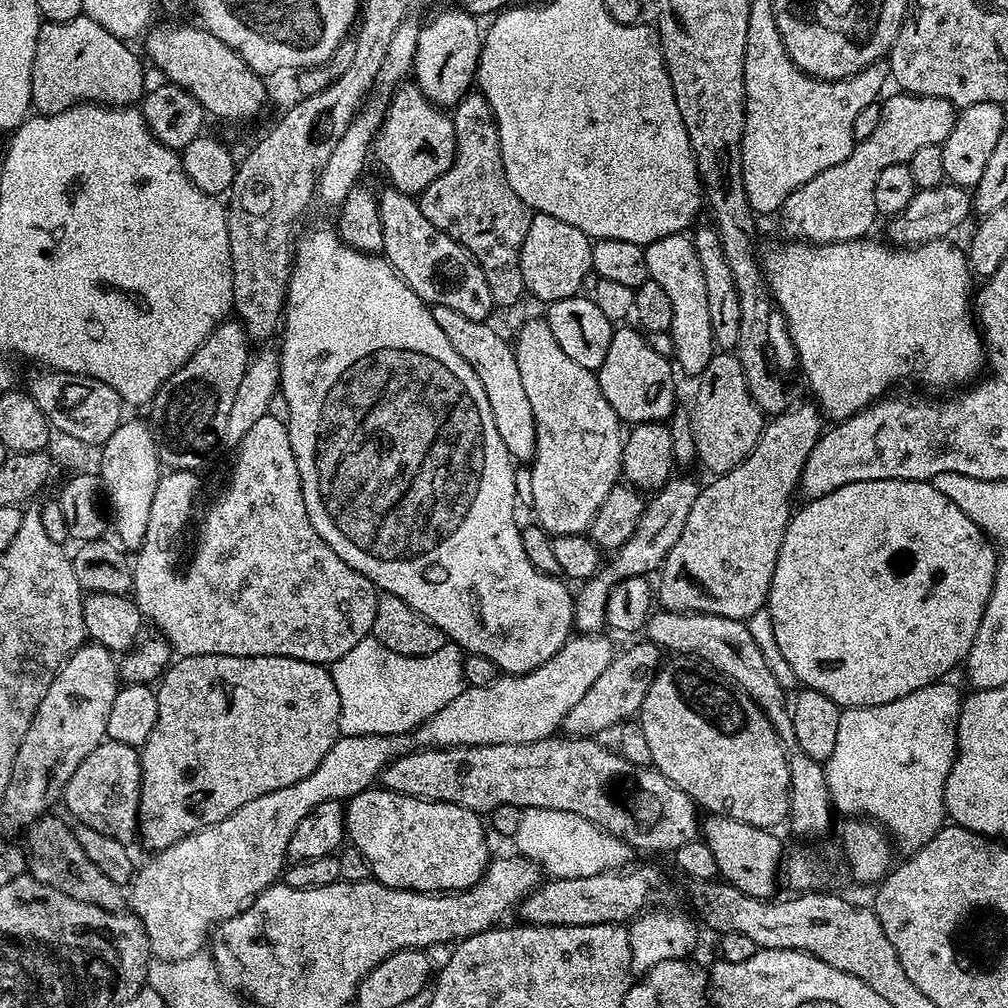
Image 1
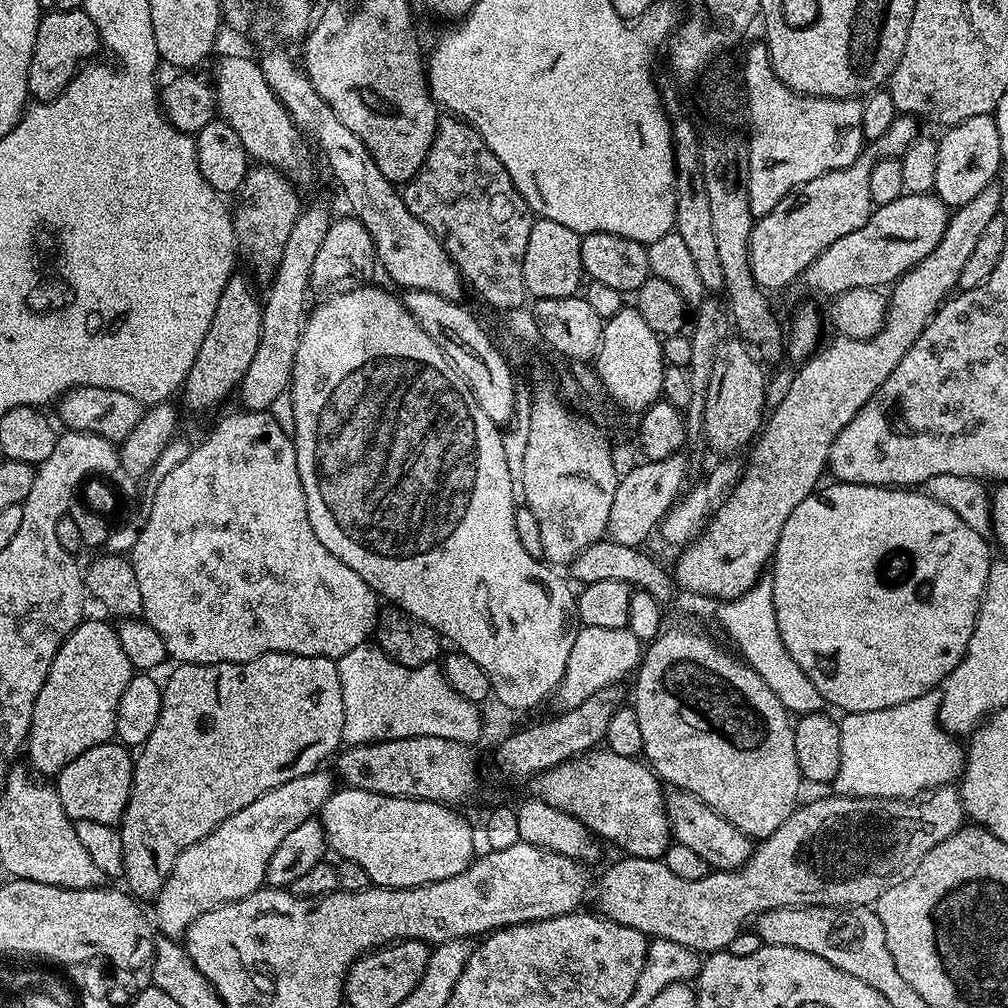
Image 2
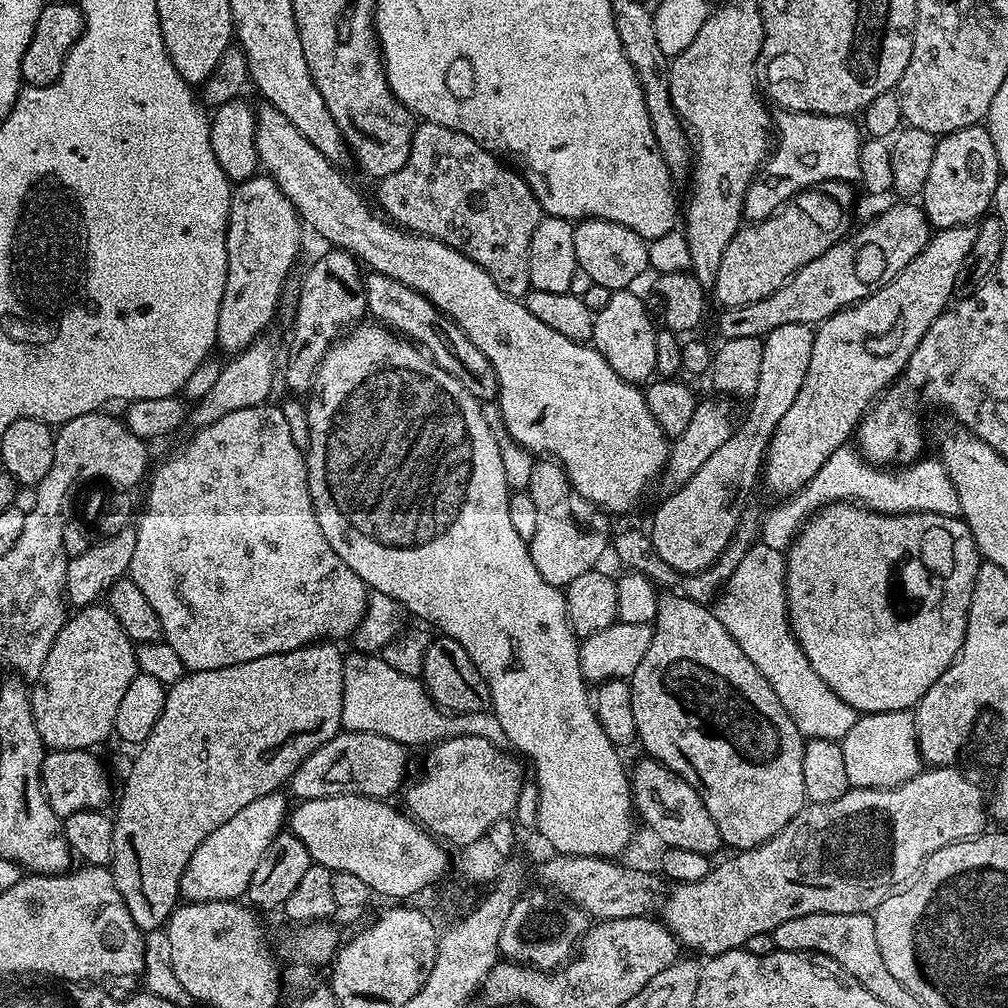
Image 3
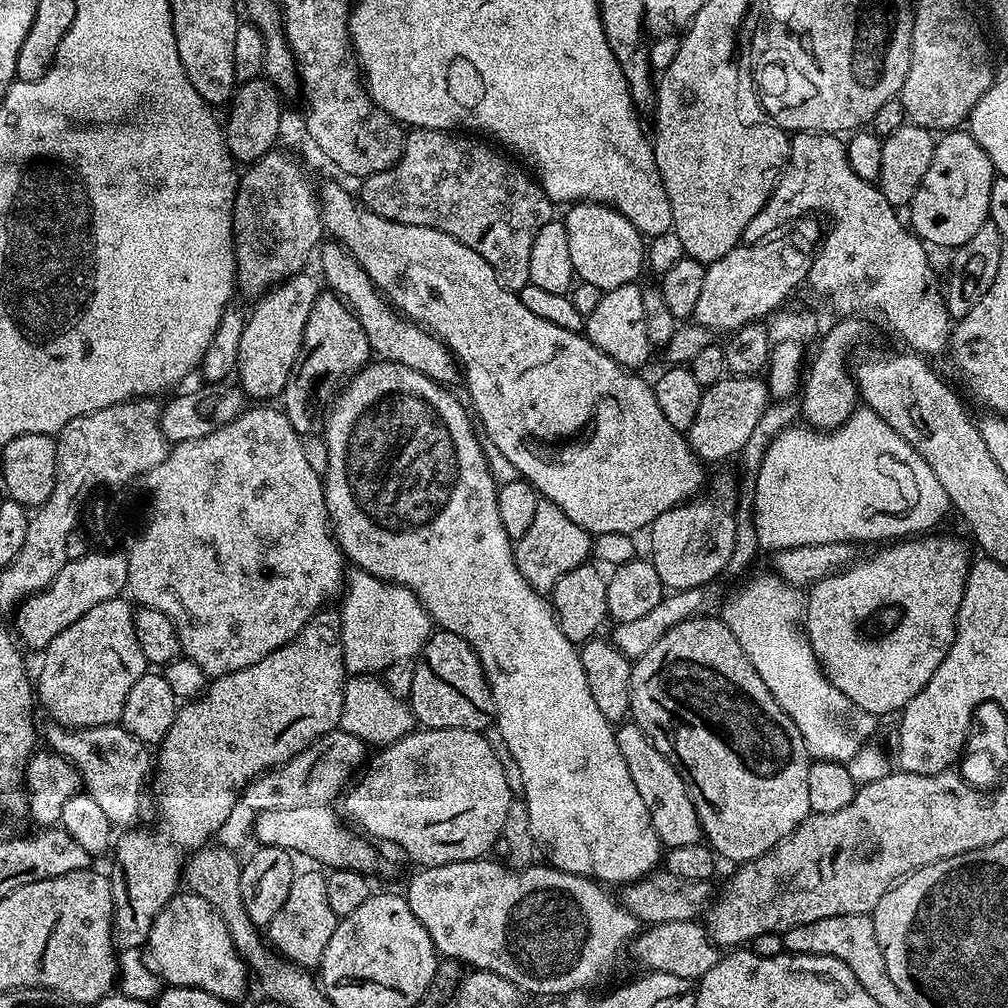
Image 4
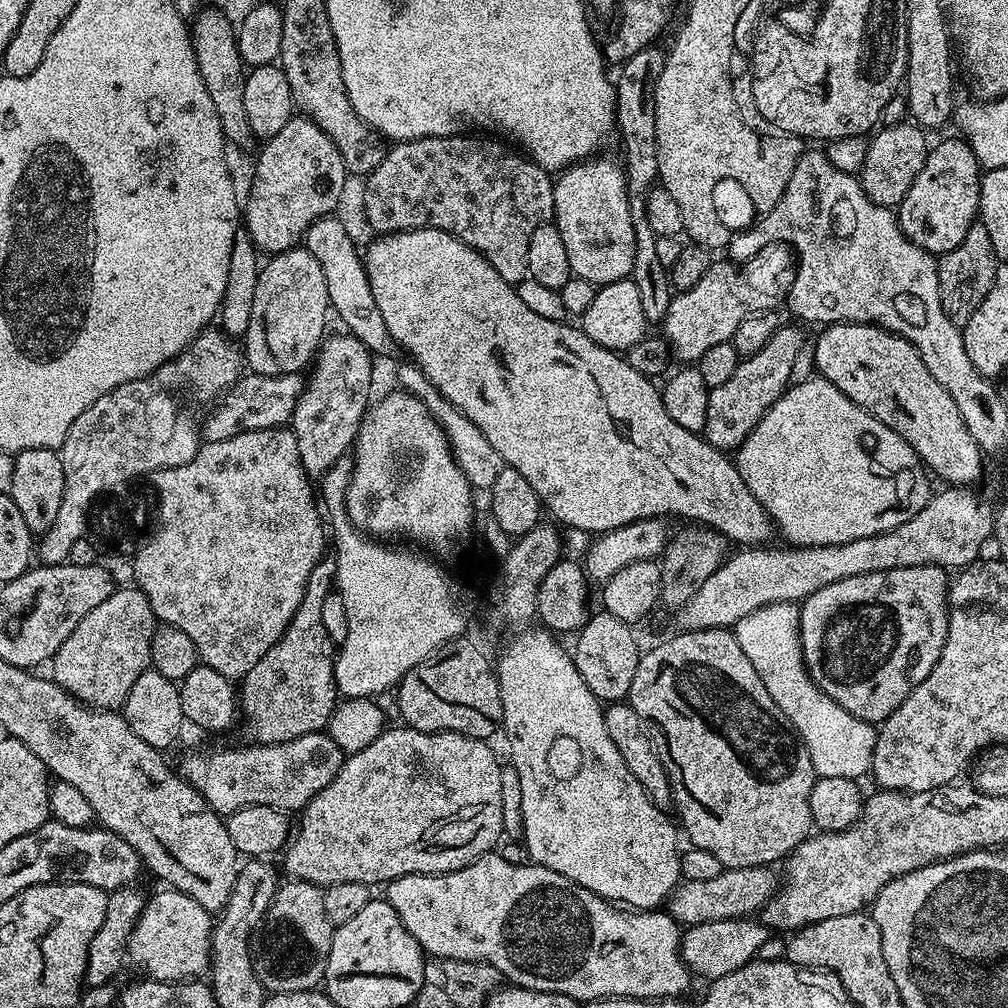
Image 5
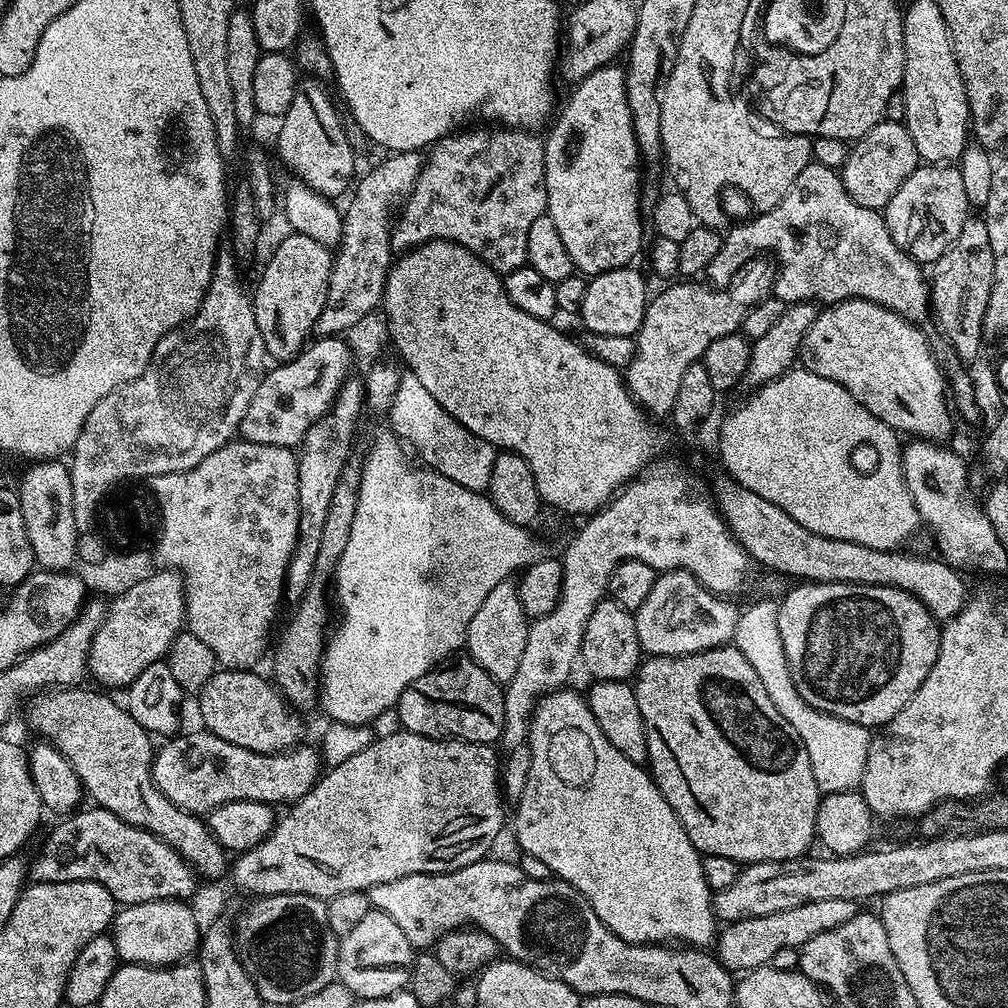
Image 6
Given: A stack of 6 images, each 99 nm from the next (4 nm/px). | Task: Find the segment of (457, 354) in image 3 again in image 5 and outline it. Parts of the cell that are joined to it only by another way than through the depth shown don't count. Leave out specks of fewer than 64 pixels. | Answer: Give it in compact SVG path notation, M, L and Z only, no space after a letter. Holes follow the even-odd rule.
M339 215L324 216L314 221L304 231L303 247L314 254L318 266L322 266L322 275L326 278L326 290L331 311L345 324L347 331L367 346L368 351L377 357L388 356L394 349L394 341L390 330L386 330L386 322L382 322L382 313L378 311L378 302L374 302L374 294L368 285L368 275L364 269L361 253L356 253L352 240L348 237L348 228L339 220Z

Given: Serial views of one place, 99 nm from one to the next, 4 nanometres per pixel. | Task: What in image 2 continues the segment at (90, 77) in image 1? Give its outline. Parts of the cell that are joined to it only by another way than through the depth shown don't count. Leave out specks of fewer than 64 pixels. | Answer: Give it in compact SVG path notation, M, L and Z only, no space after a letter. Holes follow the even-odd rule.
M71 8L68 12L45 11L40 18L34 54L30 58L29 97L36 102L47 102L61 96L80 71L82 62L91 61L95 57L92 55L101 48L100 35L87 12L80 8Z

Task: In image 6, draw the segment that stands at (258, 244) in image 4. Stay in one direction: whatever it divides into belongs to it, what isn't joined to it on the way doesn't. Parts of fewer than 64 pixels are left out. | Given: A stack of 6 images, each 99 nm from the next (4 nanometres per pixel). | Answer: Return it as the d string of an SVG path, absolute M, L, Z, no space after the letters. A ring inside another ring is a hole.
M316 78L304 79L297 83L294 102L290 102L290 110L286 110L286 114L279 121L280 133L276 136L276 152L280 155L281 162L292 171L291 175L295 179L308 184L310 190L318 194L337 198L344 191L347 193L353 183L352 171L356 168L357 153L352 147L348 137L349 129L344 128L344 120L340 117L335 102L320 85L323 83Z

